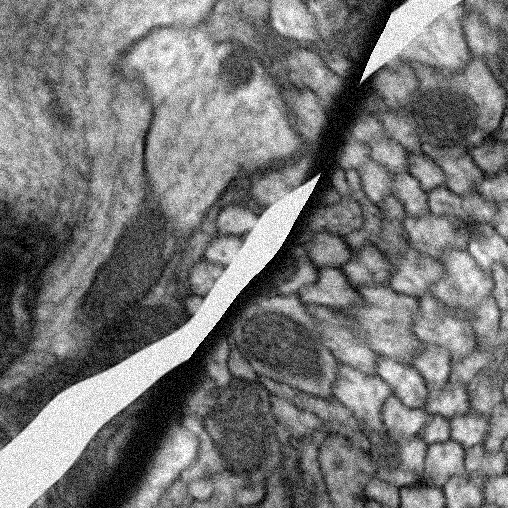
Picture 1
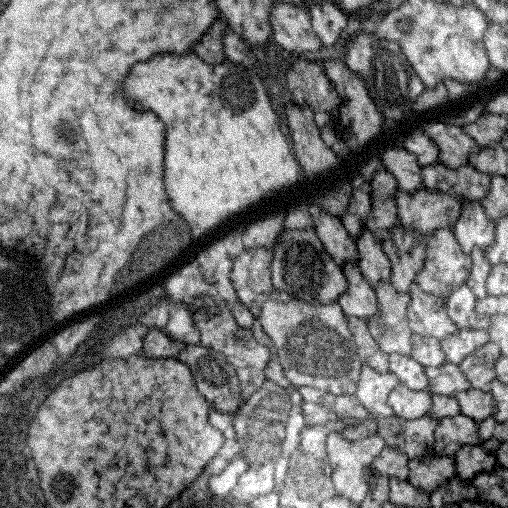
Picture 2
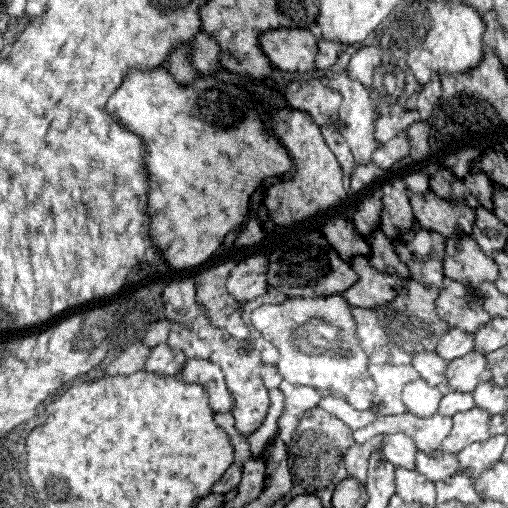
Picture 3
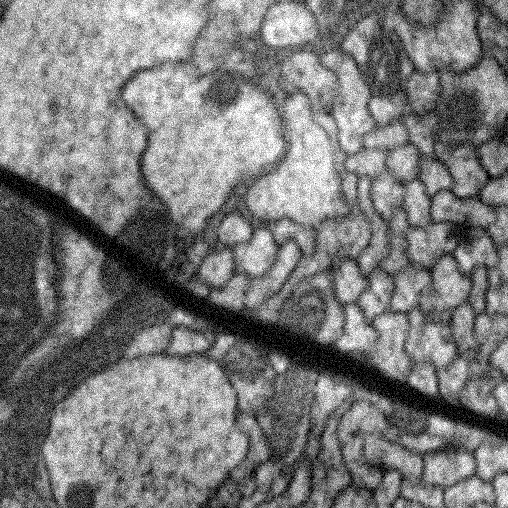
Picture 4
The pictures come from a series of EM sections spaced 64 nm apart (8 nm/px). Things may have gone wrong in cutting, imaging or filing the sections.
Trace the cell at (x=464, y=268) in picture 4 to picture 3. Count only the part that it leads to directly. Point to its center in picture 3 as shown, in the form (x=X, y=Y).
(x=492, y=230)

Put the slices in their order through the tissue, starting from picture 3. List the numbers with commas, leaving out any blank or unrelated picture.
3, 2, 1, 4

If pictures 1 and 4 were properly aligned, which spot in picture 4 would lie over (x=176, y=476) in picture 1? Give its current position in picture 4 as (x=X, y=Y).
(x=227, y=474)

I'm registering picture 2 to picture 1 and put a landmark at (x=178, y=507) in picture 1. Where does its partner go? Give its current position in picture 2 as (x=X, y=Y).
(x=198, y=505)

